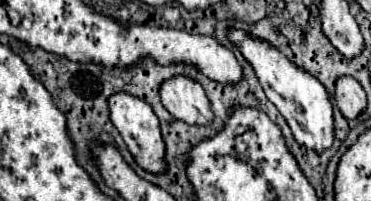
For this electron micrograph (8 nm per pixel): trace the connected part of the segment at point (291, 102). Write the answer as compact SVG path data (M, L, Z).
M228 28L226 32L228 40L240 48L246 62L254 68L268 100L280 110L280 114L290 124L294 138L304 144L306 148L314 148L316 152L322 152L324 148L332 146L334 140L334 118L332 118L332 104L328 98L326 88L318 82L316 76L308 74L306 70L298 68L294 62L290 62L278 48L274 48L268 40L254 38L246 34L240 28Z

